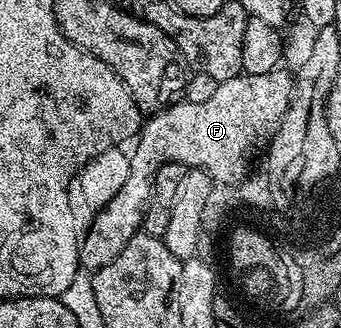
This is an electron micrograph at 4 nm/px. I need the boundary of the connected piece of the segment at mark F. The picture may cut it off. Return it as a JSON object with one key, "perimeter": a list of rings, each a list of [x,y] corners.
{"perimeter":[[[277,68],[265,74],[245,74],[241,72],[238,77],[231,78],[219,83],[217,91],[209,101],[202,104],[190,103],[187,100],[173,102],[164,110],[157,110],[151,115],[152,118],[143,123],[140,133],[135,139],[136,147],[130,150],[130,172],[126,176],[126,184],[103,208],[95,211],[96,219],[88,230],[88,235],[83,235],[80,242],[80,264],[89,272],[100,270],[103,266],[110,264],[112,260],[130,238],[142,230],[146,208],[150,204],[154,176],[162,164],[177,162],[186,168],[205,170],[213,181],[232,181],[240,177],[240,171],[244,170],[244,151],[248,150],[249,144],[258,140],[258,135],[269,131],[273,123],[280,123],[282,116],[288,111],[288,105],[292,99],[292,88],[294,78],[291,73],[287,74],[284,68]]]}

